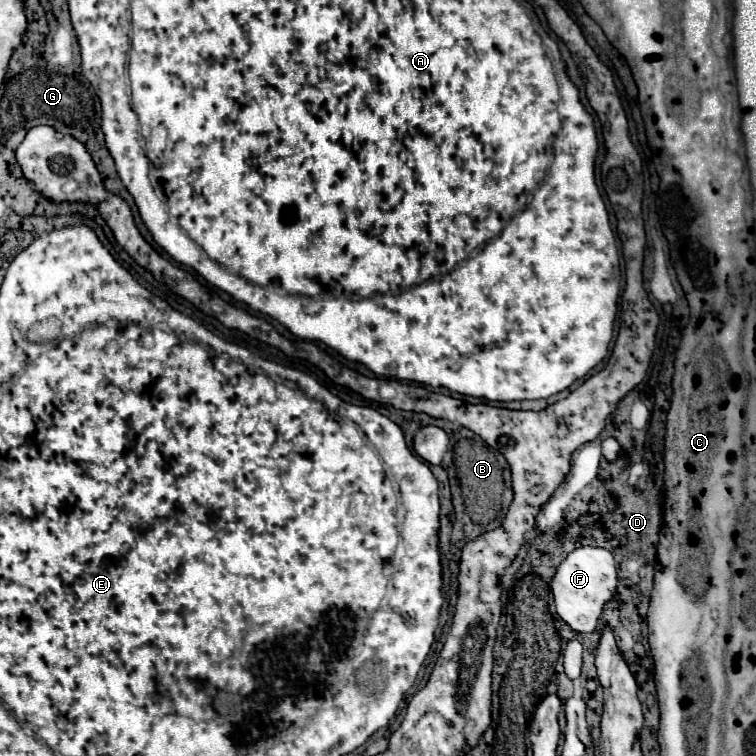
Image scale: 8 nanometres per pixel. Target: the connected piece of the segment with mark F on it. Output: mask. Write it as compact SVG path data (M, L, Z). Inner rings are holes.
M577 547L557 567L551 581L557 615L577 633L591 633L597 629L603 613L603 603L611 599L617 585L617 569L613 555L601 547Z

